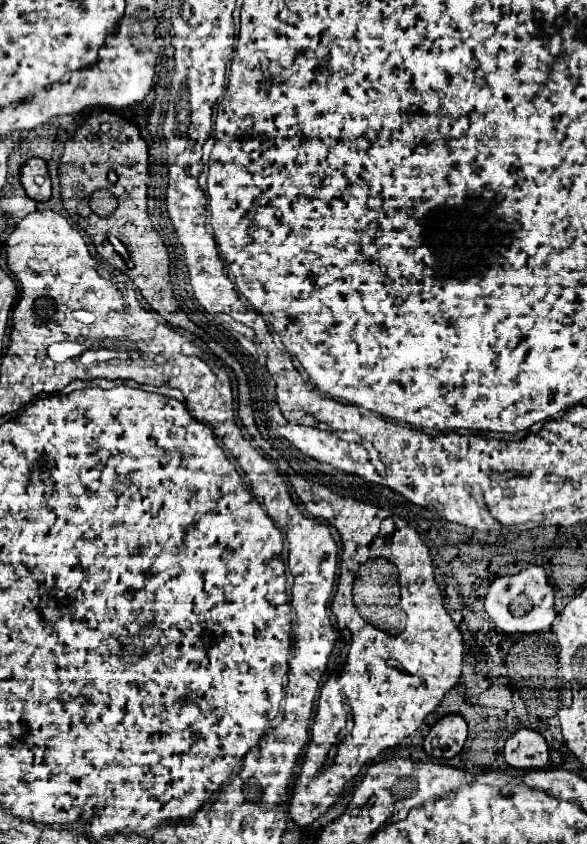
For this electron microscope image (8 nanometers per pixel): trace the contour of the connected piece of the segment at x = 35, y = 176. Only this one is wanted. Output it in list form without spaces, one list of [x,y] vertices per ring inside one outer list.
[[[39,157],[29,159],[21,167],[21,185],[27,197],[35,201],[49,201],[51,197],[51,179],[47,173],[47,163]]]

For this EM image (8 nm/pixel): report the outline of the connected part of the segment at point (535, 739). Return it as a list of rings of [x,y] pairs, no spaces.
[[[519,729],[505,741],[505,761],[515,769],[543,769],[549,763],[549,747],[541,733]]]

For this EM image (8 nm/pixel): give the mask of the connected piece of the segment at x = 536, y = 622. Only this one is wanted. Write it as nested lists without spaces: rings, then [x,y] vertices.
[[[531,565],[519,575],[513,577],[497,577],[489,593],[485,597],[485,611],[487,615],[495,621],[495,625],[505,631],[505,633],[541,633],[551,627],[555,619],[555,609],[553,609],[553,587],[547,583],[547,575],[543,567]]]

